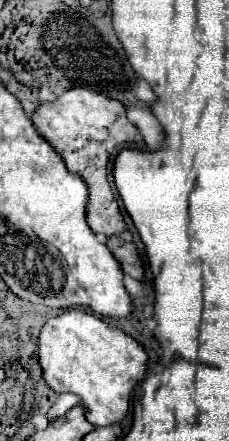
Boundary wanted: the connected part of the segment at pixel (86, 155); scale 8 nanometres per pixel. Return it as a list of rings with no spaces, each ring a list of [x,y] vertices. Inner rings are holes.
[[[70,87],[62,95],[58,95],[50,103],[40,103],[40,107],[32,115],[34,127],[44,135],[48,143],[60,153],[68,171],[80,175],[88,187],[88,207],[86,207],[86,221],[88,227],[104,237],[110,237],[118,231],[124,231],[124,221],[118,205],[114,203],[114,193],[108,183],[106,171],[108,161],[116,153],[116,137],[118,149],[140,143],[142,137],[138,129],[126,119],[126,109],[120,101],[114,101],[106,95],[94,93],[86,87]],[[116,117],[118,117],[118,131],[116,131]]]

